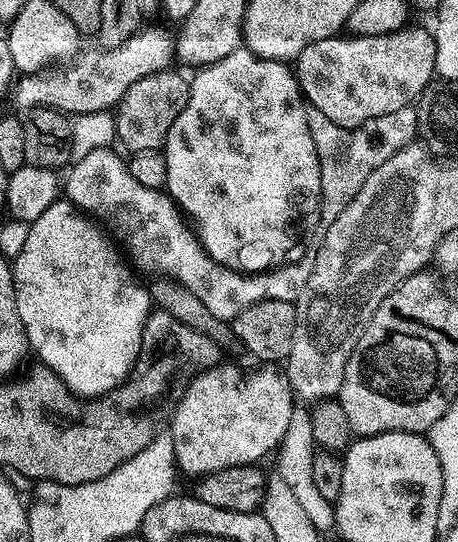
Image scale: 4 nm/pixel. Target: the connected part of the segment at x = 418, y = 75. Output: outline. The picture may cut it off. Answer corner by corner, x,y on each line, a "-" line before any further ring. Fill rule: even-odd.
406,26
399,32
382,34
381,36
358,36
341,34
331,36
322,42
314,42
302,50
302,54
294,61
296,81
305,101
315,111
321,112
330,122
343,128
358,128
374,118
382,118
382,114
391,114
394,110
415,105
416,99
424,92
424,87
436,76
434,66
434,38
431,31
425,28

